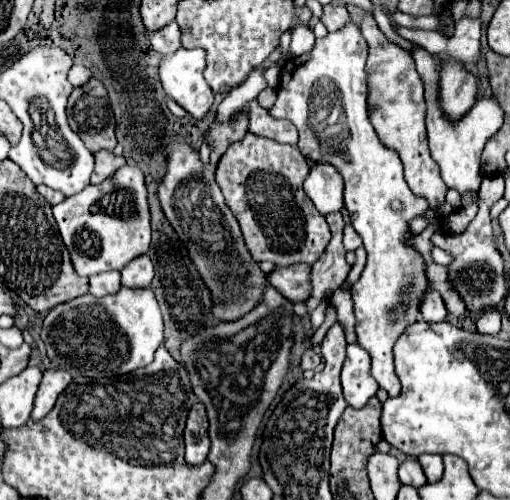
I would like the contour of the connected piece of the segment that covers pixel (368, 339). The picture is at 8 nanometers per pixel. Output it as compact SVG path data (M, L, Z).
M349 22L345 28L333 34L327 34L325 38L317 40L309 56L291 58L285 64L285 68L281 70L281 84L277 88L277 102L269 112L275 118L285 118L295 124L295 128L299 130L299 150L311 164L331 164L343 176L345 208L351 216L353 228L363 238L363 246L367 250L367 266L359 282L353 284L351 288L351 296L355 302L355 316L357 316L357 326L355 326L357 340L371 354L373 378L379 382L381 388L387 390L389 396L399 396L401 382L393 366L393 346L409 324L415 324L417 320L421 320L419 304L429 290L425 260L413 246L407 246L405 240L413 236L409 230L409 222L415 216L425 214L429 210L429 202L423 196L415 196L409 190L403 176L403 164L399 154L393 148L383 146L373 126L369 124L367 84L365 84L367 54L369 54L367 42L353 22Z

